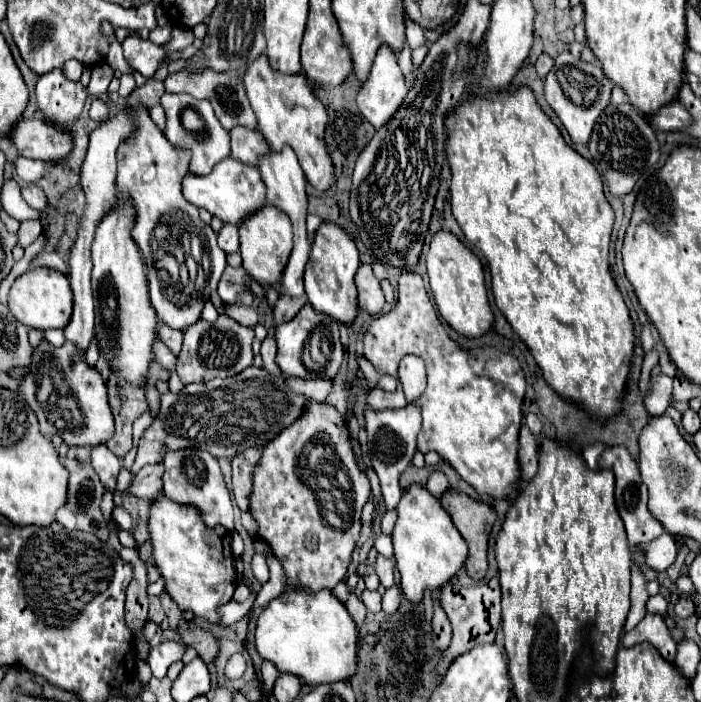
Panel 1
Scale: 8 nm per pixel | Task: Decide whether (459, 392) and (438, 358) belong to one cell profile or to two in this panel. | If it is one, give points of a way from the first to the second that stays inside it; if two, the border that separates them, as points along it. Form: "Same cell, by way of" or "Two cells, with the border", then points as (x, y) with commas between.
Same cell, by way of (446, 395)

